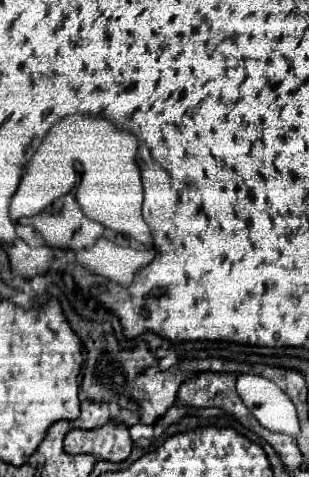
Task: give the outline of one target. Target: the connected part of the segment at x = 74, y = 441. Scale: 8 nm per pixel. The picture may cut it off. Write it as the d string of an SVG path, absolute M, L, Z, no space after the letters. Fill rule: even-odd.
M110 421L106 427L94 427L94 431L74 429L66 433L64 449L68 453L92 453L106 461L124 461L132 451L132 437L128 427Z

